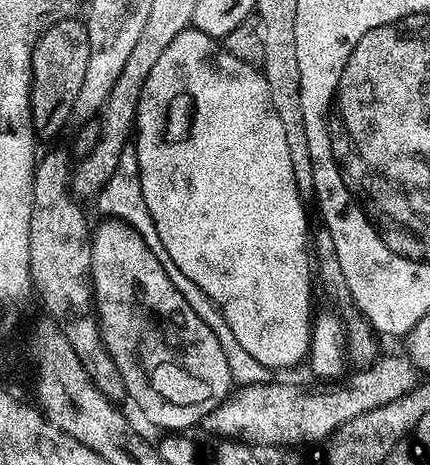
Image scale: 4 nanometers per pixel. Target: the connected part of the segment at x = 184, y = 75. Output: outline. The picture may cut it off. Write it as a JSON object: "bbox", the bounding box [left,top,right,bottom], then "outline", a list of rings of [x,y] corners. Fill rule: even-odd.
{"bbox":[132,30,312,368],"outline":[[[187,30],[176,34],[168,46],[164,46],[160,58],[152,65],[146,81],[139,94],[134,125],[138,137],[132,141],[132,147],[138,159],[138,177],[140,190],[146,203],[146,215],[149,223],[154,223],[154,232],[162,243],[161,251],[166,251],[165,259],[172,265],[173,271],[191,280],[216,307],[222,311],[226,319],[226,328],[234,335],[234,340],[255,360],[266,368],[290,368],[307,359],[312,343],[312,324],[310,328],[310,272],[305,268],[306,256],[298,252],[298,236],[294,231],[298,228],[298,216],[286,209],[286,200],[278,189],[278,172],[274,169],[274,144],[266,137],[266,127],[272,124],[272,111],[269,102],[269,89],[263,73],[253,64],[240,62],[240,58],[232,58],[224,50],[217,47],[206,48],[212,44],[208,34],[197,30]]]}

